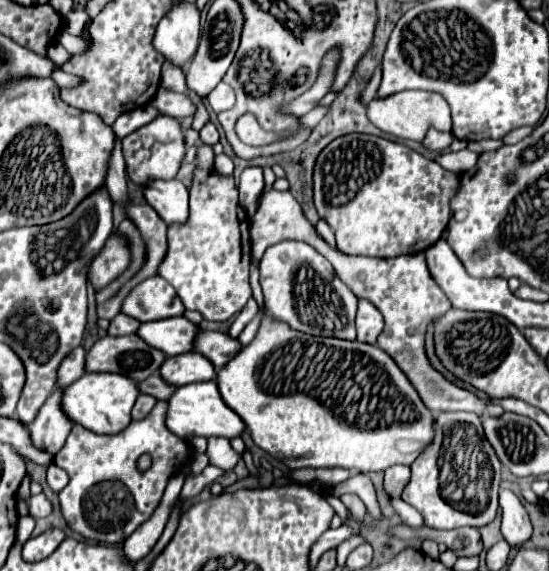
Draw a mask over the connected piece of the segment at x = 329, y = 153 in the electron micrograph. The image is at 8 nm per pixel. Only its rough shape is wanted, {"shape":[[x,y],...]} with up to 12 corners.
{"shape":[[375,135],[333,139],[313,201],[349,255],[431,247],[459,175]]}

